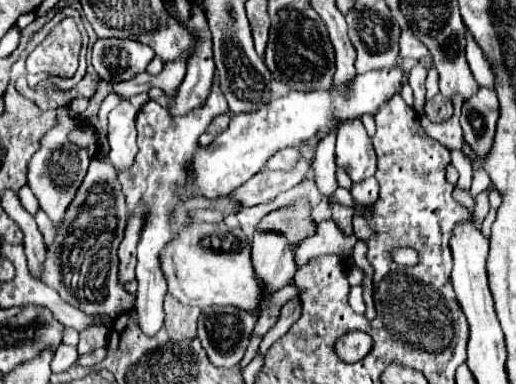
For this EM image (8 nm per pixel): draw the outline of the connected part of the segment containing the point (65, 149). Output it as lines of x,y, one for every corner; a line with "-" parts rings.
58,107
56,109
60,123
42,139
40,149
36,151
36,155
30,161
30,171
28,171
28,187
32,189
32,193
36,195
40,209
54,221
54,225
60,225
64,219
66,209
70,207
72,199
76,197
78,187
84,181
84,175
88,171
90,159
88,153
84,149
72,147
66,139
68,131
72,129
72,123
78,123
78,115
72,113
68,107

